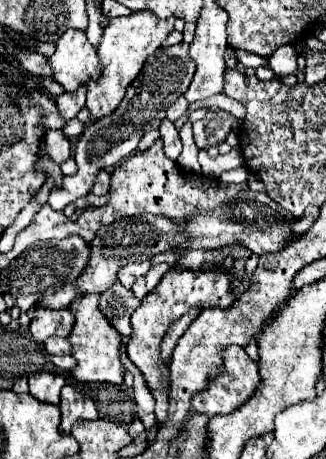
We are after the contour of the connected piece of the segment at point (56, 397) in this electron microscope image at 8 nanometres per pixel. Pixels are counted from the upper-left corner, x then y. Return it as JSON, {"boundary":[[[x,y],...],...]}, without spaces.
{"boundary":[[[42,372],[42,374],[36,374],[34,378],[28,378],[28,384],[30,384],[30,394],[40,402],[60,404],[60,390],[66,382],[62,376]]]}

